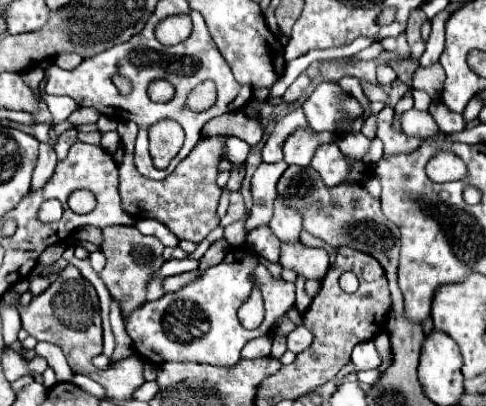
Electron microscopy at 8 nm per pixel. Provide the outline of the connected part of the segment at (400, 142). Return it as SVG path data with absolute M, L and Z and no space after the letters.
M385 107L377 115L377 137L385 143L385 155L415 151L419 147L421 139L393 129L393 115L395 115L395 111L391 107Z

